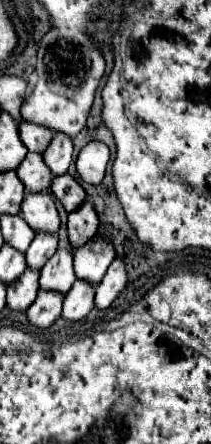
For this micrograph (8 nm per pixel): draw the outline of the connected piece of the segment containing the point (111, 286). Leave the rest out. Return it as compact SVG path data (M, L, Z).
M114 259L108 267L104 279L96 285L94 305L96 309L108 309L110 303L120 295L120 291L126 287L126 271L124 263L120 259Z

